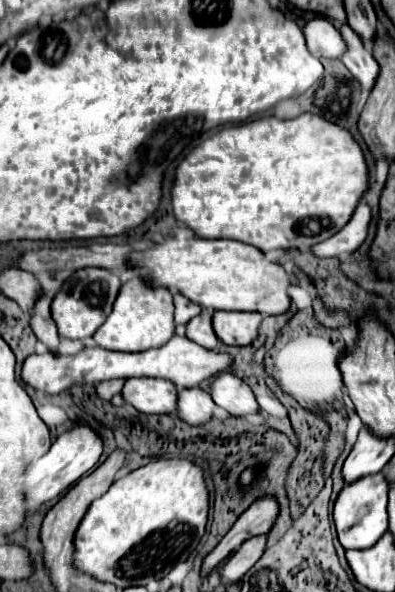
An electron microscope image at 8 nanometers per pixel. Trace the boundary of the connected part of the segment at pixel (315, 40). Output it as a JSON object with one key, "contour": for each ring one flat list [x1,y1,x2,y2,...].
{"contour":[[312,17,304,23,304,37,310,53,338,59,344,53,344,39,340,31,328,21,328,17]]}

